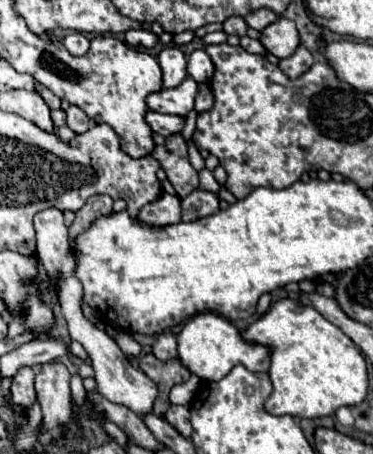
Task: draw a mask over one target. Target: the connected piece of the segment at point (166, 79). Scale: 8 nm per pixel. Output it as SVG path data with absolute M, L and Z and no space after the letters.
M166 47L158 55L158 63L162 67L162 83L164 87L176 87L180 85L186 77L186 57L178 47Z

